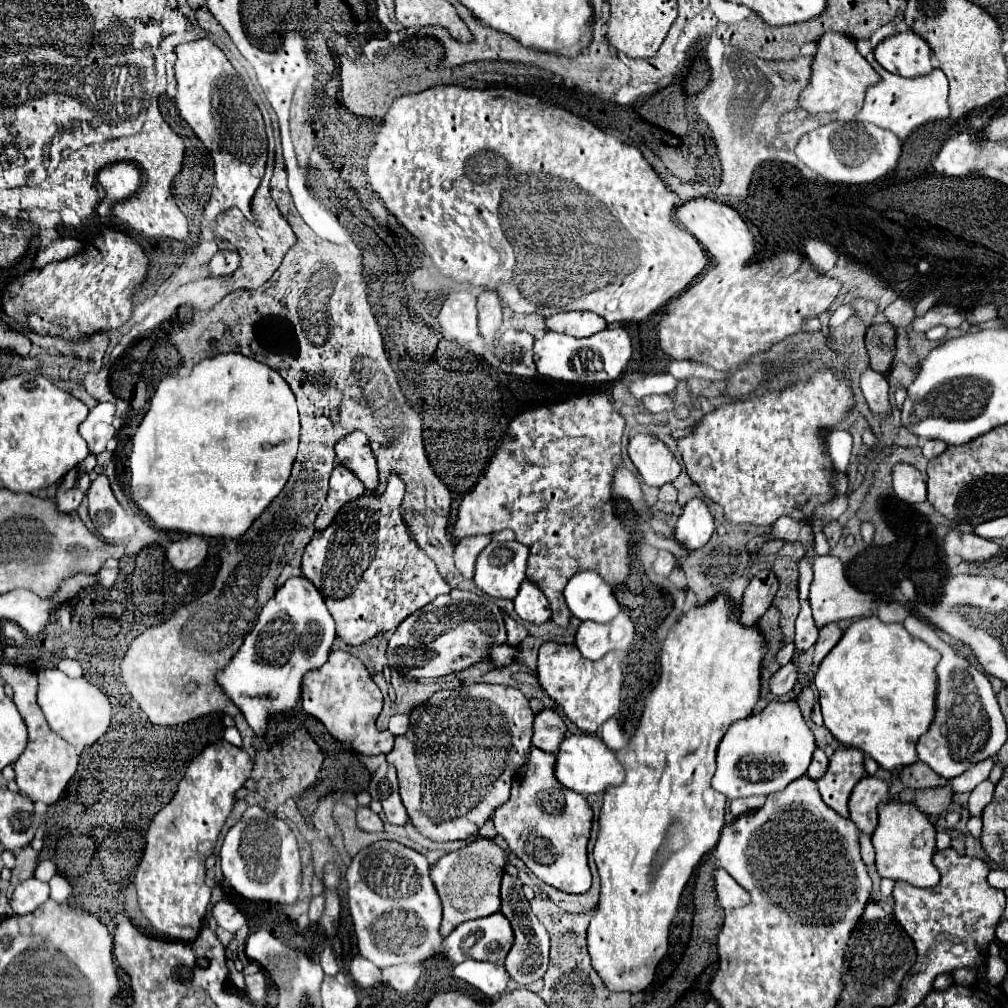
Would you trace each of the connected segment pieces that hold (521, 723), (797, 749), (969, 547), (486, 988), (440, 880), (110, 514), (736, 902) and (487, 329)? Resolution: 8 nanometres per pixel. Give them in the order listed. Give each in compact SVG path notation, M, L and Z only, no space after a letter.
M466 682L458 688L434 692L426 702L420 702L408 718L408 732L404 736L396 736L396 744L386 754L386 760L398 772L400 798L408 810L410 822L422 836L434 842L472 838L490 814L508 802L514 770L528 760L534 722L528 698L518 688Z
M796 700L770 702L762 712L736 720L718 746L718 770L712 788L726 794L728 800L746 796L768 796L784 790L790 782L804 776L816 750L816 738L804 722Z
M950 530L944 538L944 552L958 554L966 562L982 562L982 560L1002 554L1004 548L976 534L962 534L958 530Z
M468 958L464 964L458 964L454 968L454 976L476 986L486 996L496 996L506 992L506 984L510 980L504 966L496 966L490 962L476 962L472 958Z
M480 838L470 846L444 854L430 870L432 882L442 898L444 918L440 926L440 934L448 936L456 926L468 920L484 918L500 910L500 876L504 872L506 852L488 838Z
M98 474L94 482L90 484L88 502L90 502L90 520L94 522L96 532L104 540L118 542L134 534L136 528L130 516L124 512L124 508L114 498L108 478L104 474Z
M724 868L714 870L714 882L716 882L718 904L724 910L732 910L750 902L750 894Z
M482 290L478 296L478 326L486 344L490 346L502 322L502 300L496 290Z

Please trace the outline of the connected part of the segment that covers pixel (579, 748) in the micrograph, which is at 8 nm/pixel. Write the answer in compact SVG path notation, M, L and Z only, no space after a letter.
M570 734L560 744L560 752L556 756L556 778L566 788L578 794L598 794L610 786L618 786L624 780L624 768L620 766L614 750L610 750L600 736L590 734Z

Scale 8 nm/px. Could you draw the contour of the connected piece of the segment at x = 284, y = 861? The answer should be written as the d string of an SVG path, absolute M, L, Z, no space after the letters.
M250 806L240 822L228 830L220 850L220 864L228 884L248 900L290 904L298 898L302 872L296 836L284 820L268 816L258 806Z

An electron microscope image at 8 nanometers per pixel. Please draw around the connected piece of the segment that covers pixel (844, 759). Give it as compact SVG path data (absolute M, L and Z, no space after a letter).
M838 748L830 758L828 772L818 780L818 790L824 802L844 818L848 818L852 788L866 774L862 760L864 754L858 748Z

